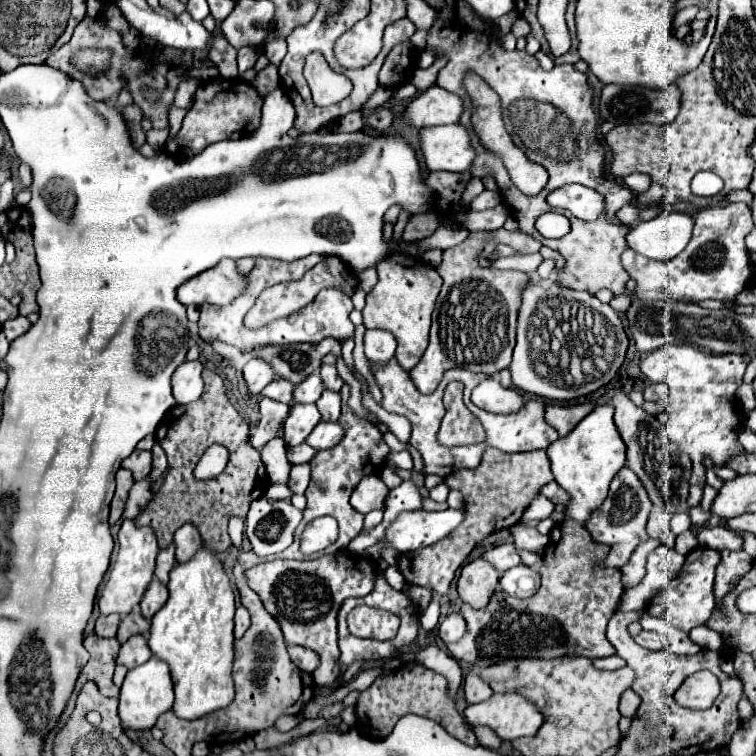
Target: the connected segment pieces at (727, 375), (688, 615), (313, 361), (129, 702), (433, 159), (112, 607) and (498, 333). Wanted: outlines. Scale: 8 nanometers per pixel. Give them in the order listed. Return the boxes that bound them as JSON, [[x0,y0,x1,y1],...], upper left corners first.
[[641,345,745,505],[661,547,721,633],[255,339,341,385],[117,657,173,731],[419,123,475,171],[99,519,159,615],[409,229,541,393]]

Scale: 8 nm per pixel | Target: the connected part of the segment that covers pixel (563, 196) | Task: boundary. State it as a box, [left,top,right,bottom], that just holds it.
[547,185,603,221]

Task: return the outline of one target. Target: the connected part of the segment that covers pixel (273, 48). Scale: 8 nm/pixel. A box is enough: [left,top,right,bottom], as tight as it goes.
[265,39,287,67]

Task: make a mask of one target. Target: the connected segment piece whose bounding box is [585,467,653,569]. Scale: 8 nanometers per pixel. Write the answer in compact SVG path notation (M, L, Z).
M623 467L615 479L611 481L611 489L607 499L601 503L601 515L599 509L593 511L593 517L589 517L589 521L585 523L587 531L591 533L595 543L609 543L611 551L605 555L605 559L601 561L601 567L623 567L631 553L635 551L635 547L643 541L647 541L647 533L645 533L645 525L647 525L647 517L651 511L651 501L645 493L645 487L641 485L639 477L629 469Z

